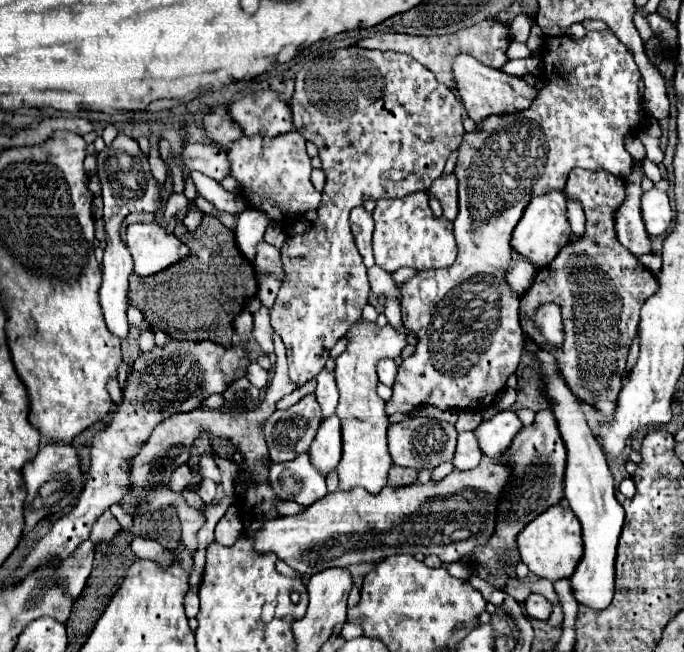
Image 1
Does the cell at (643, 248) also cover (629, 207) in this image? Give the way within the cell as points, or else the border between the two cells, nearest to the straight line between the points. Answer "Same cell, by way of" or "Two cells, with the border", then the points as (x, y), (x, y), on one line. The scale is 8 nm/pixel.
Same cell, by way of (638, 228)

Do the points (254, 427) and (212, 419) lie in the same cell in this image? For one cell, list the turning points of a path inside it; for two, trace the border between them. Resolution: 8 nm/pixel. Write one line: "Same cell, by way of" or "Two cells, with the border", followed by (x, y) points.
Same cell, by way of (224, 428)

